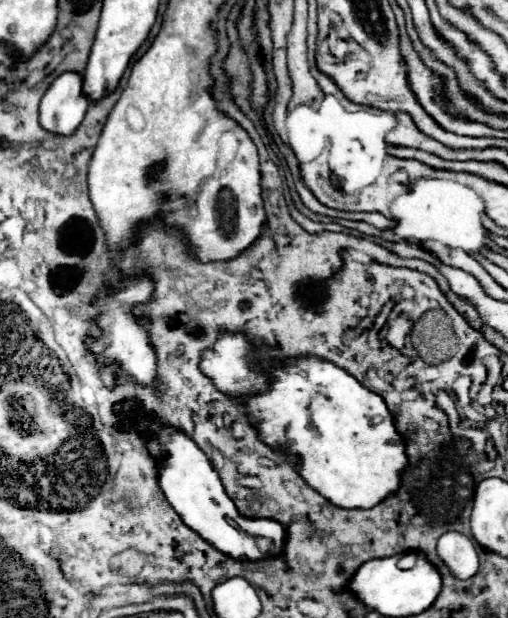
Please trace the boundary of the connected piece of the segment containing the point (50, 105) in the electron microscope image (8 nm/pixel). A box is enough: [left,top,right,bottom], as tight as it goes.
[40,72,88,136]

